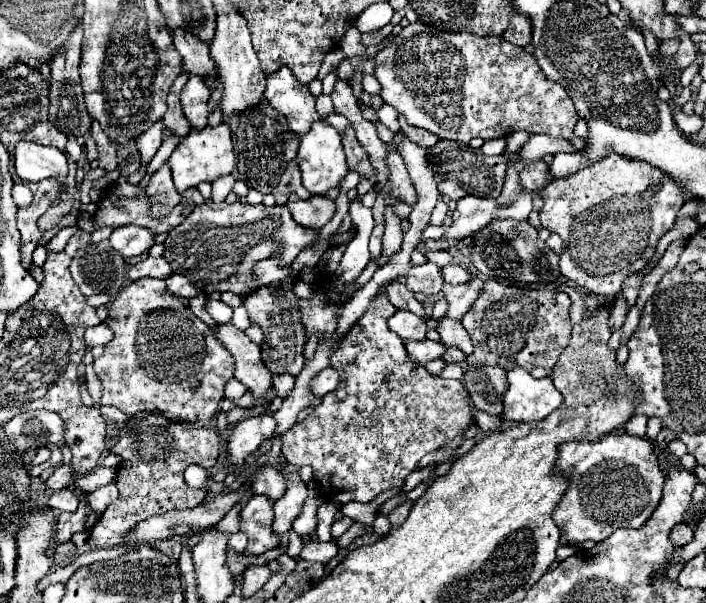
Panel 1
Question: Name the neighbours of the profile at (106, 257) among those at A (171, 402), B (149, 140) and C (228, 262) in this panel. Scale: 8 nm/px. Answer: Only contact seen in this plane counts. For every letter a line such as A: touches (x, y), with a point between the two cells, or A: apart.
A: touches (121, 289)
B: apart
C: apart

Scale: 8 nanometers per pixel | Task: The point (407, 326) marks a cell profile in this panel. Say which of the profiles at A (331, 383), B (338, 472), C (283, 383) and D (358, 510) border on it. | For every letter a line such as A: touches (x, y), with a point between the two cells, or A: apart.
A: apart
B: touches (393, 330)
C: apart
D: apart

